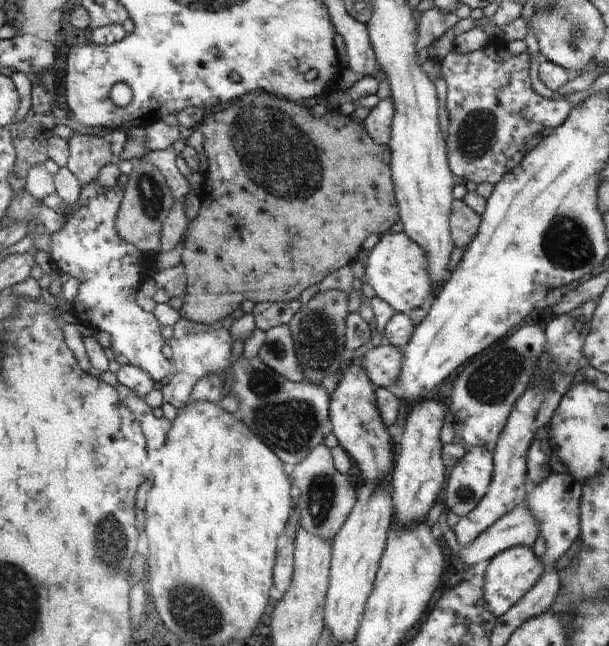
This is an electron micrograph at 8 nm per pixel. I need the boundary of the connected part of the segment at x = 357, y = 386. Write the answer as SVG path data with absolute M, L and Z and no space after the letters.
M354 358L346 366L342 379L333 394L329 396L329 418L333 425L339 449L346 451L352 460L356 460L365 484L388 482L392 476L395 463L394 444L388 427L382 422L382 416L376 406L375 390L360 358Z

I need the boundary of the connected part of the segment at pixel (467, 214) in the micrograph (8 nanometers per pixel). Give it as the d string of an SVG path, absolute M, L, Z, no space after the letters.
M454 199L449 212L450 236L456 248L465 248L478 234L481 216L464 204L462 199Z

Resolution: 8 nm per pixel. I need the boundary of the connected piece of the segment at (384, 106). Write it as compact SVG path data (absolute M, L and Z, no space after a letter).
M387 97L372 108L363 120L366 134L376 144L386 146L391 138L392 118L394 118L394 104L392 99Z

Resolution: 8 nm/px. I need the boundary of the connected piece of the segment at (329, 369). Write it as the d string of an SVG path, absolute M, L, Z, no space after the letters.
M324 290L316 293L292 317L287 327L290 329L298 364L304 374L304 381L321 386L326 376L336 374L343 363L342 354L346 350L345 324L348 316L348 294L342 290Z

